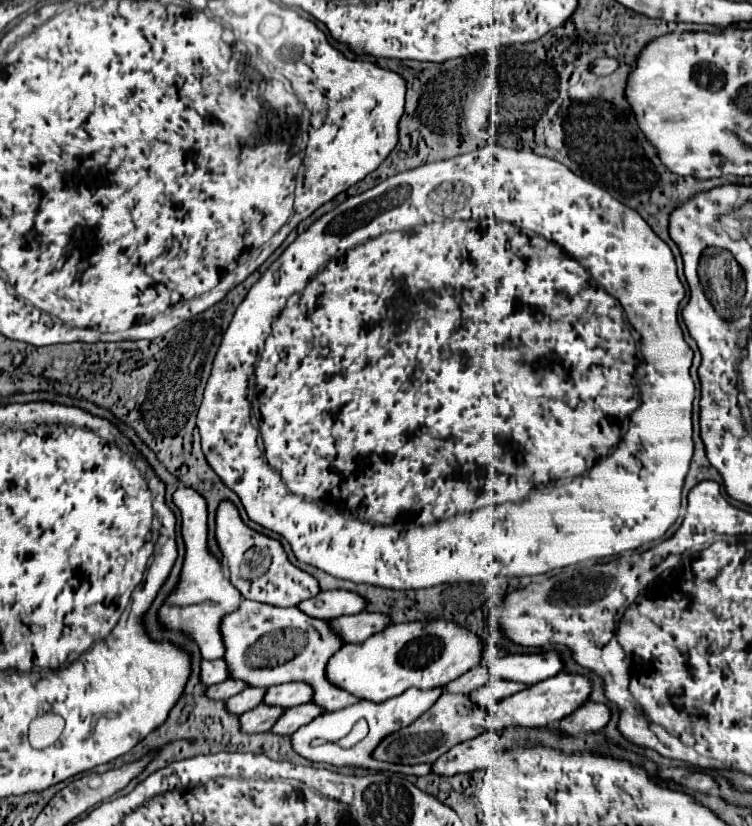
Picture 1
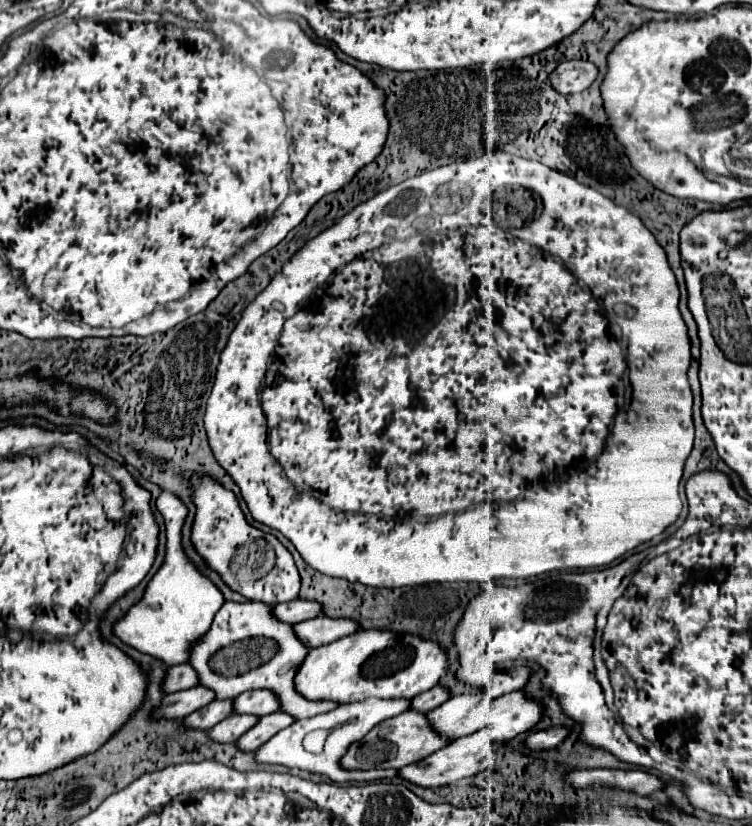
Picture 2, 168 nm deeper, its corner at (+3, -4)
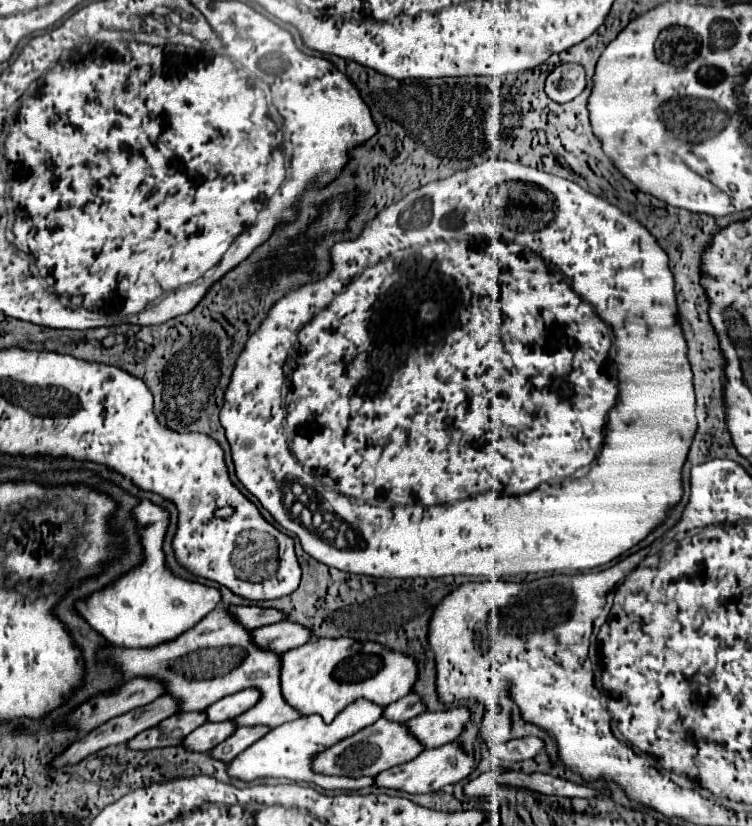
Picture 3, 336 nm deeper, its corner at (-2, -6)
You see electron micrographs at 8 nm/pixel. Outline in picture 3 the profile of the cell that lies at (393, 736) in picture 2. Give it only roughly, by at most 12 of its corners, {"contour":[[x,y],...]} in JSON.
{"contour":[[380,718],[314,756],[314,772],[376,776],[424,746]]}

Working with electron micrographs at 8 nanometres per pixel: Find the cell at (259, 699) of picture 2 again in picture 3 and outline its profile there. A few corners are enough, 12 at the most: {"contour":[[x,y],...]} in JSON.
{"contour":[[254,688],[224,696],[204,710],[208,722],[224,722],[258,702]]}

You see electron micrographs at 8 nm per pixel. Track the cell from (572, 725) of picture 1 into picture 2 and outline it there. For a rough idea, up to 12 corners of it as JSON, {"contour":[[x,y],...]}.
{"contour":[[551,726],[527,738],[531,750],[557,748],[569,726]]}

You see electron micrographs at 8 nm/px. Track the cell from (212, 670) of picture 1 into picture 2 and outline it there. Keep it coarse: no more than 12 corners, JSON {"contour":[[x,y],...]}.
{"contour":[[191,664],[171,666],[163,684],[165,692],[177,692],[199,684]]}

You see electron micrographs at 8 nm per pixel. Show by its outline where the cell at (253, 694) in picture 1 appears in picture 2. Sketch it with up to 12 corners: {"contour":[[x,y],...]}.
{"contour":[[215,700],[183,718],[209,730],[233,714],[233,700]]}

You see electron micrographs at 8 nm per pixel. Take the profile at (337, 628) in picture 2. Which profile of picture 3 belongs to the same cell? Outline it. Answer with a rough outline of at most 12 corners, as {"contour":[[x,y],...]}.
{"contour":[[278,624],[250,630],[258,648],[282,654],[310,640],[300,624]]}

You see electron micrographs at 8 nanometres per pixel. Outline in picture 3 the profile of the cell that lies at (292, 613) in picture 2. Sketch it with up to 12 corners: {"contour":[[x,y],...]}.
{"contour":[[228,606],[246,630],[286,620],[274,608]]}

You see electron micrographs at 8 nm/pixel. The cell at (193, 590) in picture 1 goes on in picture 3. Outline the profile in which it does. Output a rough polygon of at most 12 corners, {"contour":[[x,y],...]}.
{"contour":[[132,508],[144,560],[74,608],[110,644],[150,648],[220,592],[164,566],[166,510]]}

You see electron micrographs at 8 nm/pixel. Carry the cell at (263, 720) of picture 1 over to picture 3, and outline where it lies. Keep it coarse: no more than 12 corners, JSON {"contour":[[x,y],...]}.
{"contour":[[206,722],[186,736],[186,748],[208,752],[236,726]]}

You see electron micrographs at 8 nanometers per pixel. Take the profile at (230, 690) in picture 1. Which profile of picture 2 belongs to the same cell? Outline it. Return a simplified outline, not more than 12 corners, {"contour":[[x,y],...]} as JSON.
{"contour":[[205,686],[167,694],[155,716],[185,718],[213,700]]}

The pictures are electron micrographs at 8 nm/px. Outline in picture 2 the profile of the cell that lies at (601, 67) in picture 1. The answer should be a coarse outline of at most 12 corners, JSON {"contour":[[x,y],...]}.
{"contour":[[569,60],[551,74],[561,94],[587,90],[599,70],[593,62]]}

